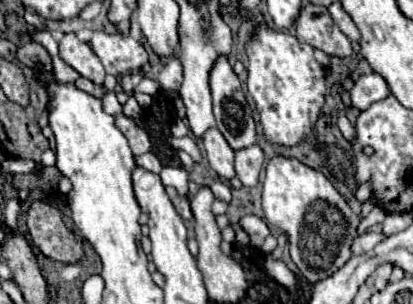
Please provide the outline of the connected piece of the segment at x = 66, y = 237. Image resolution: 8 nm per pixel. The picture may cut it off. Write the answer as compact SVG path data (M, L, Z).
M31 203L27 211L27 227L35 247L49 259L61 263L77 263L83 257L83 249L75 235L65 227L61 213L49 203Z

